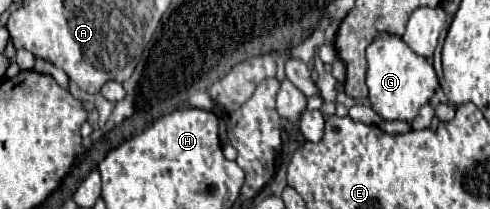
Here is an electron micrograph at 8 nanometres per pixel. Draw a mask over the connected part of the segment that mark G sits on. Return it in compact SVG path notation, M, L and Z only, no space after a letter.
M382 35L374 39L366 51L366 59L368 59L366 83L370 89L372 109L386 121L402 119L410 123L418 115L420 107L432 99L438 87L438 77L434 73L432 63L416 55L400 37L394 35Z

